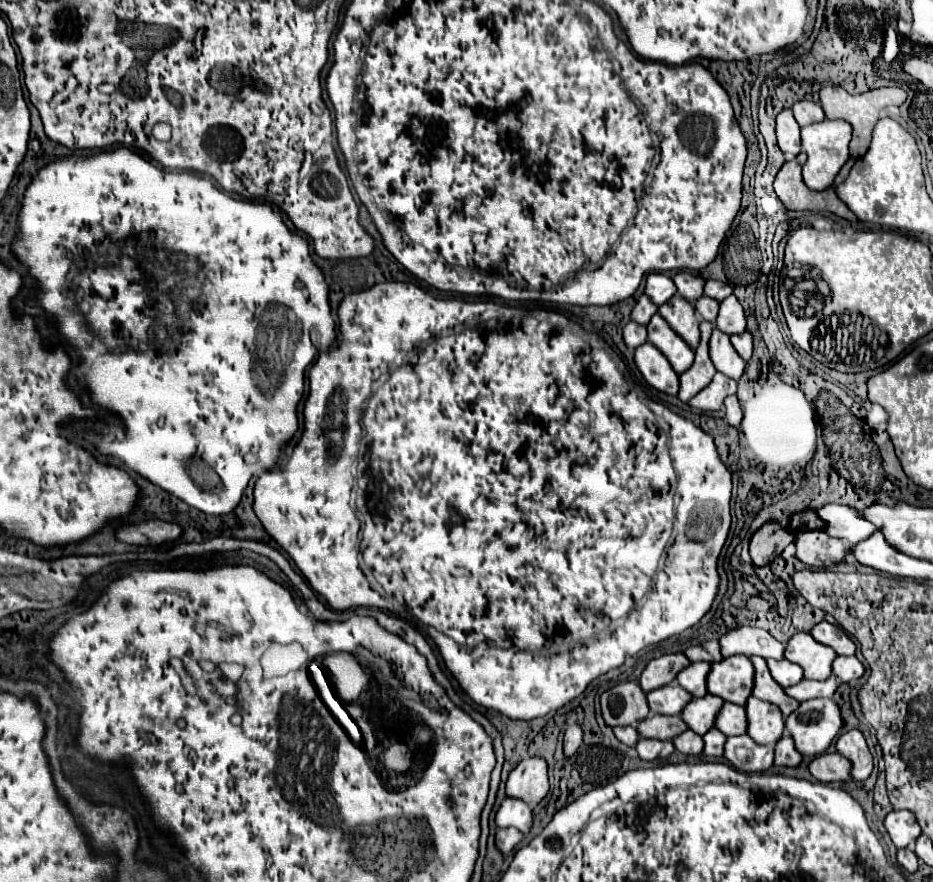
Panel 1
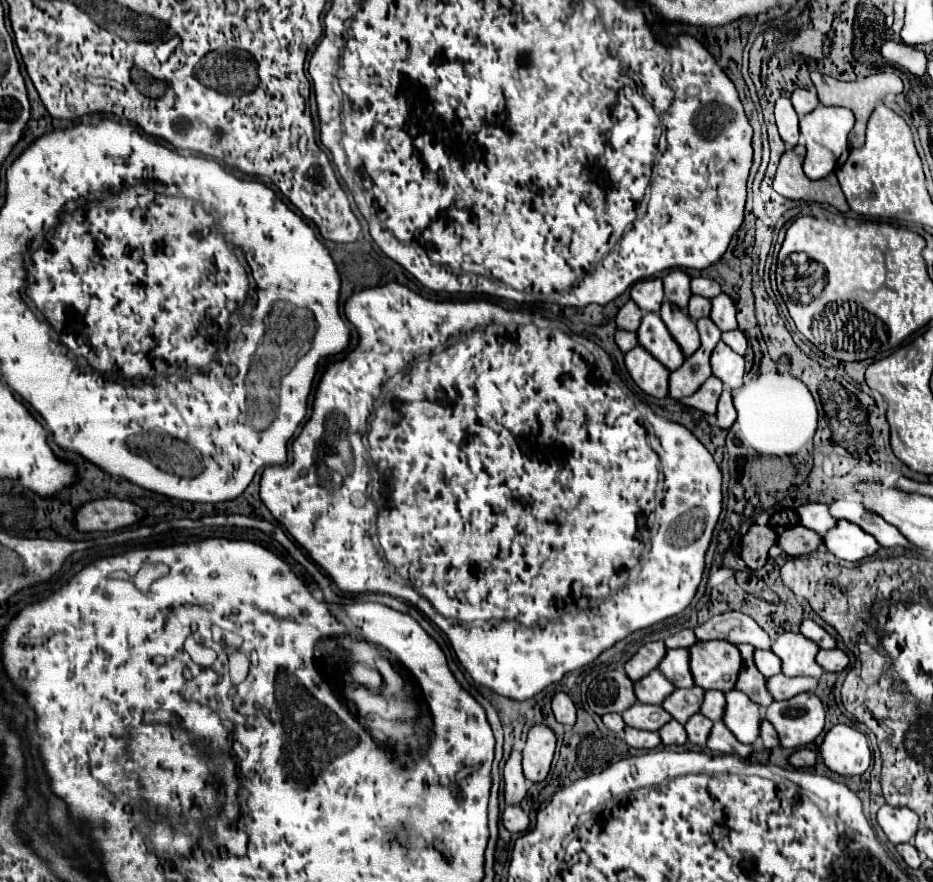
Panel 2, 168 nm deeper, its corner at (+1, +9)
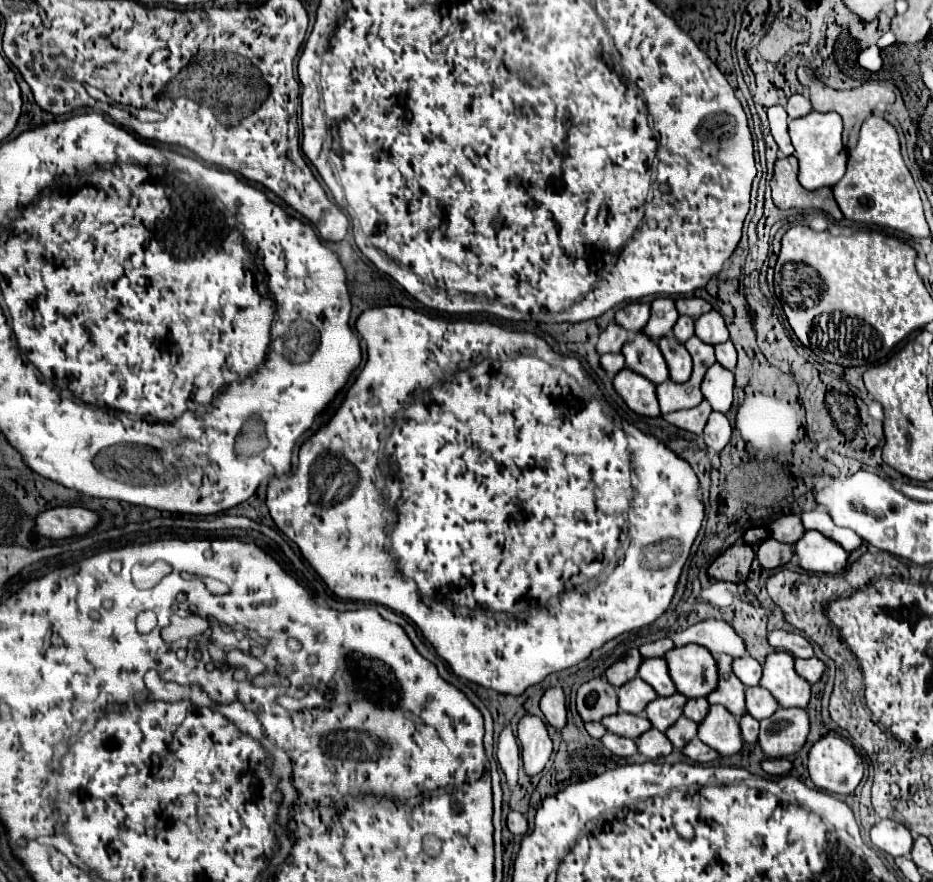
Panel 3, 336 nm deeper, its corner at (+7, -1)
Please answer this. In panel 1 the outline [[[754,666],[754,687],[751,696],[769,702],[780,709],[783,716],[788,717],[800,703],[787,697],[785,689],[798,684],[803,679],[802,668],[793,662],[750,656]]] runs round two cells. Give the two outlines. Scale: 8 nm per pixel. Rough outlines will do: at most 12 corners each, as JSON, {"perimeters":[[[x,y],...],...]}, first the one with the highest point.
{"perimeters":[[[766,659],[754,666],[751,696],[769,702],[788,717],[800,703],[787,697],[767,670]],[[766,660],[767,670],[782,689],[803,679],[793,662]]]}

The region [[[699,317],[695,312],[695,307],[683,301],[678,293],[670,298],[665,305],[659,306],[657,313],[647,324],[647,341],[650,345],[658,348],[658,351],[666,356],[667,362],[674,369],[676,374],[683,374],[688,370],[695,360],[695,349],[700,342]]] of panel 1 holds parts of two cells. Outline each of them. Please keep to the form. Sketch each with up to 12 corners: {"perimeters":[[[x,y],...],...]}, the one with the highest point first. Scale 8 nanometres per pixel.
{"perimeters":[[[678,293],[660,314],[690,348],[700,342],[699,317],[695,307]],[[655,313],[647,341],[678,375],[694,363],[695,349]]]}

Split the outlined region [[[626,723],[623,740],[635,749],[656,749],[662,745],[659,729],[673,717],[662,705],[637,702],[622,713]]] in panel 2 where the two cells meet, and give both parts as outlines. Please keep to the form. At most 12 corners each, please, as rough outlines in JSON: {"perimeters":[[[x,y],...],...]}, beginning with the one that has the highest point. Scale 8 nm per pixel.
{"perimeters":[[[637,702],[626,726],[658,732],[673,717],[662,705]],[[626,726],[623,740],[635,749],[662,745],[659,732]]]}

